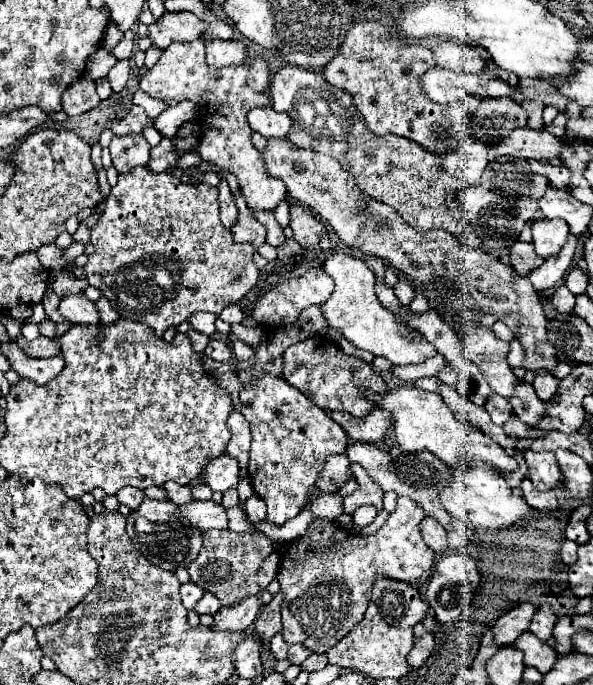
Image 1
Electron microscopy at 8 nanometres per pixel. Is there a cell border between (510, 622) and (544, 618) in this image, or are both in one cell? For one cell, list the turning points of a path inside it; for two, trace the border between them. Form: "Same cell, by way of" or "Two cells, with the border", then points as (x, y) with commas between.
Two cells, with the border (529, 631), (533, 615), (536, 613), (537, 610), (536, 605)

